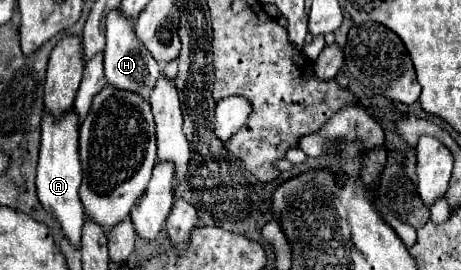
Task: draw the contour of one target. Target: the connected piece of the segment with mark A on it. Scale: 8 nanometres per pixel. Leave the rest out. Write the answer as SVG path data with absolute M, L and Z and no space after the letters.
M69 110L63 120L51 120L49 114L43 114L43 130L41 130L41 150L39 150L39 166L37 166L37 198L41 206L57 218L65 238L71 246L81 246L81 228L85 222L85 210L79 200L79 186L81 186L81 162L77 152L77 138L79 138L77 116Z

